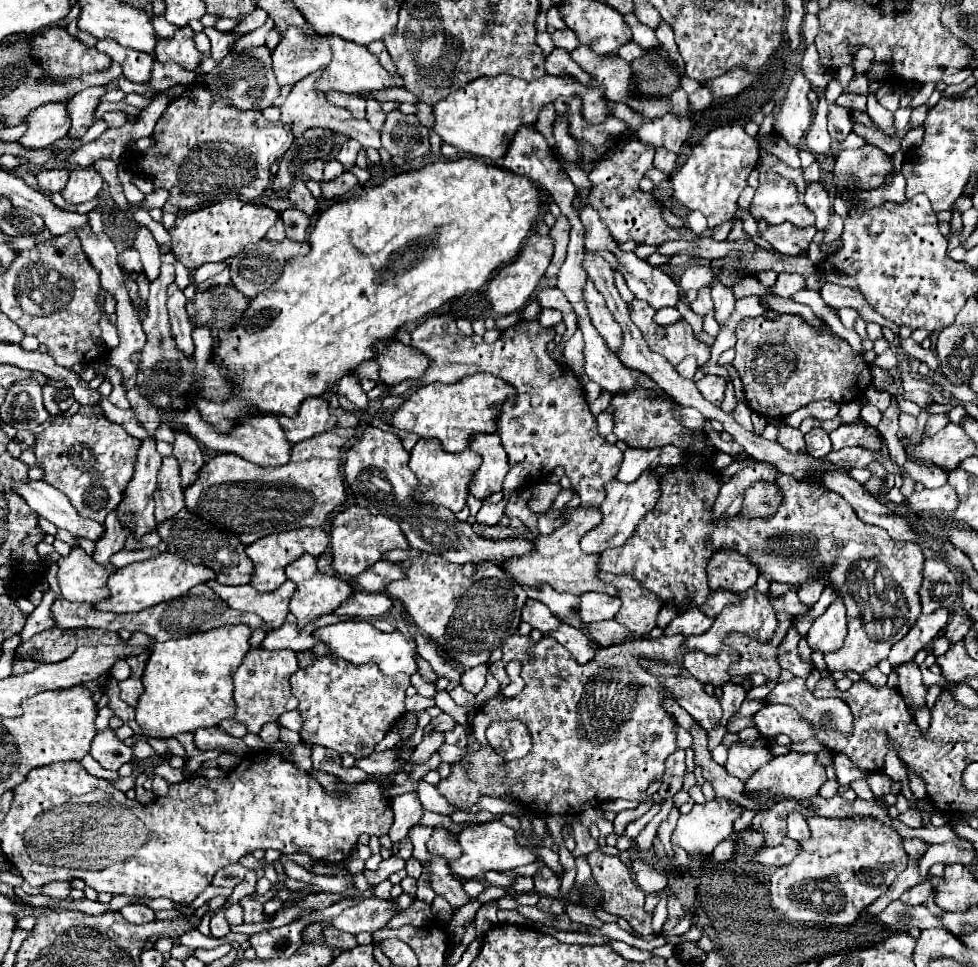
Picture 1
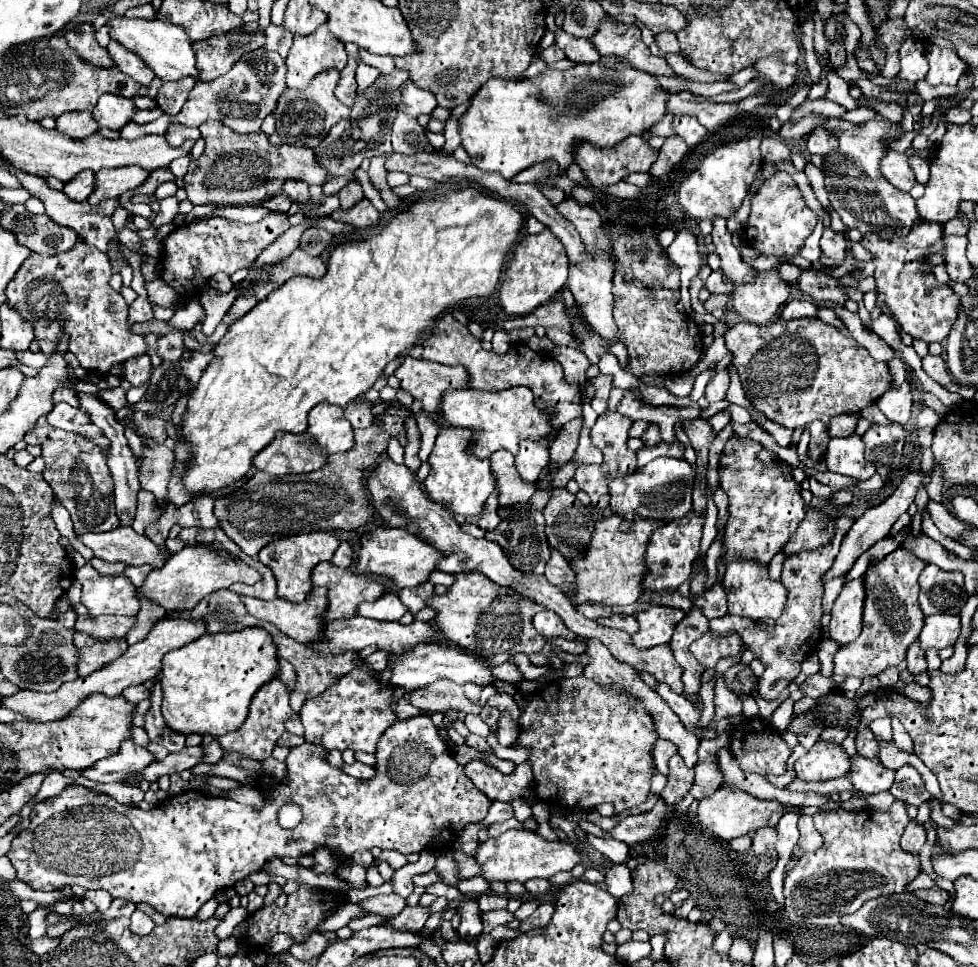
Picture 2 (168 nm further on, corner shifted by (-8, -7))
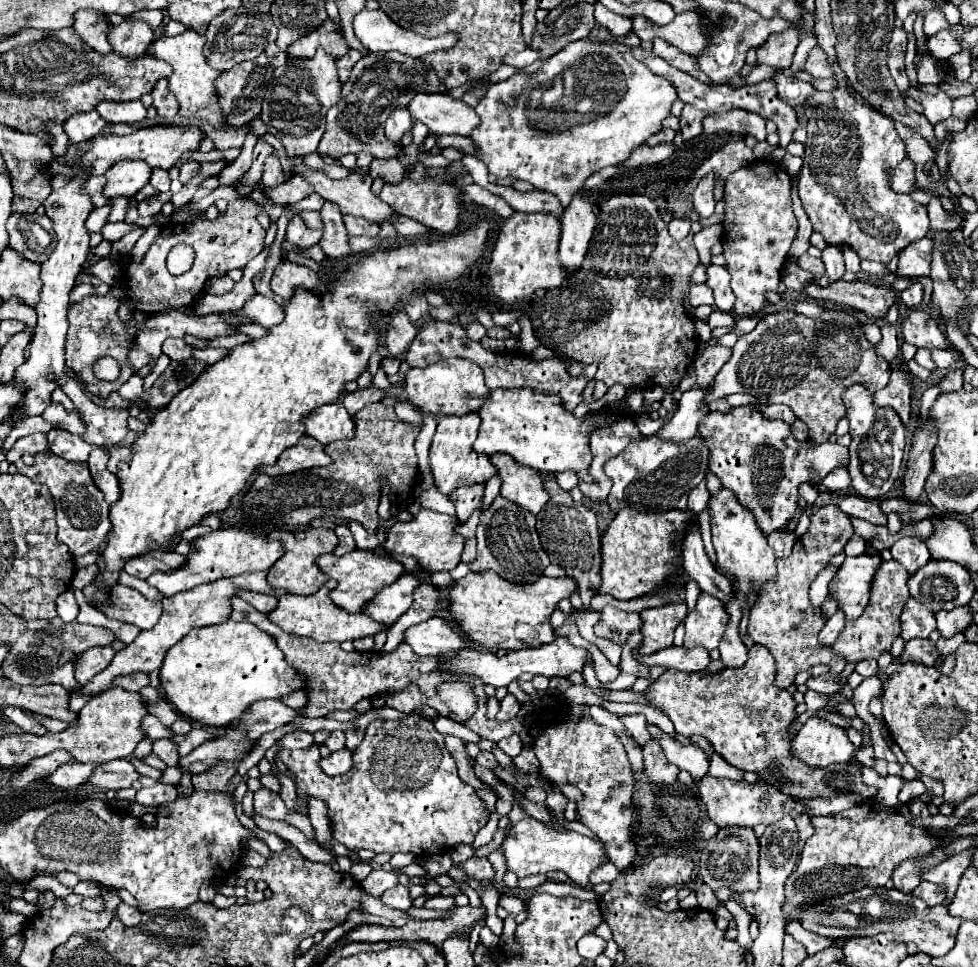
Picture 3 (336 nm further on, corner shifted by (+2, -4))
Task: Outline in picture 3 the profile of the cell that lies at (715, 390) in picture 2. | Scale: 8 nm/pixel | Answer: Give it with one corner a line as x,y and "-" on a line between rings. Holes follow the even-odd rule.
713,345
713,347
705,347
699,357
695,359
695,373
697,373
697,385
701,389
707,389
713,381
713,377
717,375
717,371
725,365
725,361
729,359
731,349
721,347
721,345

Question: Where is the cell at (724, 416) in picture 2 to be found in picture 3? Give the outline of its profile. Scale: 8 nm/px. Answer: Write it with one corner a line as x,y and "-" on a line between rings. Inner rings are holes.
706,477
702,482
689,493
688,497
688,509
694,513
699,513
707,507
708,501
710,499
710,493
706,487

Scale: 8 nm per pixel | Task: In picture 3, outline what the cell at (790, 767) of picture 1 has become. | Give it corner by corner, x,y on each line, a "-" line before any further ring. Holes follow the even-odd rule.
811,717
791,741
791,757
809,767
829,767
851,759
855,745
841,727

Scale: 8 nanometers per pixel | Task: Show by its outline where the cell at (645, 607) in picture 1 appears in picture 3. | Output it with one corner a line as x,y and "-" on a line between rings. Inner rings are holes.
685,603
663,605
663,607
641,611
643,641
641,641
639,653
649,655
649,653
655,653
659,649
671,647
673,645
673,633
677,629
677,625
685,619
685,615
687,615

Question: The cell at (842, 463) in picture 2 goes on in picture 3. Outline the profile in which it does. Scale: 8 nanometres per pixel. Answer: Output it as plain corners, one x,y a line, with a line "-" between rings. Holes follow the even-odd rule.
733,407
729,413
709,413
699,421
699,433
709,445
709,471
715,473
723,487
733,491
739,503
755,515
763,535
781,531
789,525
797,511
797,487
809,481
809,467
829,471
849,465
849,451
839,443
813,445
811,441
795,441
789,425
783,421
767,421
757,409

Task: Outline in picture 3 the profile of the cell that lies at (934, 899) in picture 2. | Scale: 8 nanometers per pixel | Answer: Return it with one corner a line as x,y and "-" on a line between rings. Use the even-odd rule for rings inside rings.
921,881
921,885
913,891
913,895
921,897
927,905
939,905
945,903
945,893
941,889
937,889
937,885
929,883
929,881

